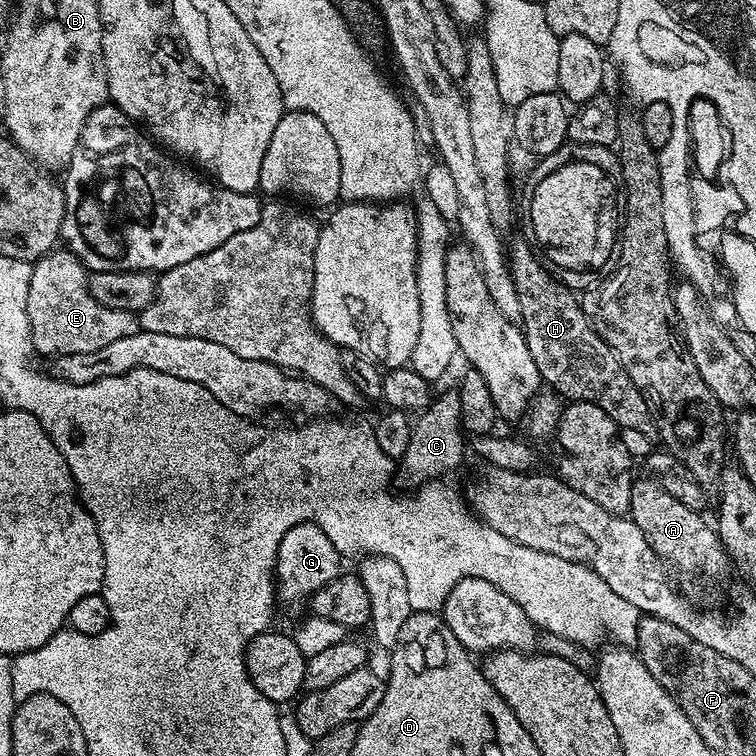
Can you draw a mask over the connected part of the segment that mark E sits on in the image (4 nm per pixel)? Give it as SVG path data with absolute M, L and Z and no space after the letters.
M53 250L32 264L30 294L26 294L26 314L30 318L32 346L47 358L66 354L90 354L110 346L118 338L138 331L138 316L126 310L110 310L90 294L90 273L73 252Z

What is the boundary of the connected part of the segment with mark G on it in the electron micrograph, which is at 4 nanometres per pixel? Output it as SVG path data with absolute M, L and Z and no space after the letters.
M299 524L286 534L282 534L282 542L278 546L278 558L276 559L276 570L274 583L276 594L281 605L300 604L311 601L319 588L331 584L337 576L341 575L340 560L342 553L326 538L322 528L316 524Z

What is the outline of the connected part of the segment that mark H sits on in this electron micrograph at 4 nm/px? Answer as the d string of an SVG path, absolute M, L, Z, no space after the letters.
M525 240L518 241L510 248L510 271L518 290L519 323L526 346L530 346L530 355L534 357L534 366L538 366L541 381L565 401L590 402L606 410L617 428L638 430L638 434L647 440L655 441L656 423L652 421L646 398L642 398L638 386L630 382L630 374L626 374L614 350L606 346L606 342L588 322L577 293L572 293L566 285L559 284L551 276L553 273L542 263L533 245Z

